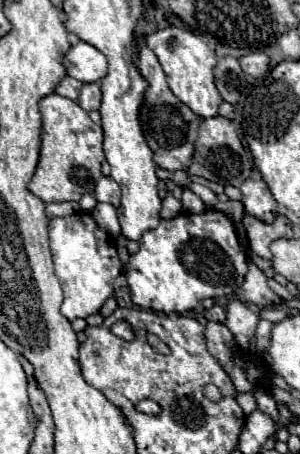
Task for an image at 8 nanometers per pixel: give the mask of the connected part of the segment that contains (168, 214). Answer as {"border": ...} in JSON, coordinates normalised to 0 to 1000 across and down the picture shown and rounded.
{"border":[[[560,430],[547,443],[540,443],[540,465],[533,465],[533,478],[540,482],[573,482],[580,474],[593,474],[607,465],[607,447],[593,438],[580,438],[573,430]]]}

